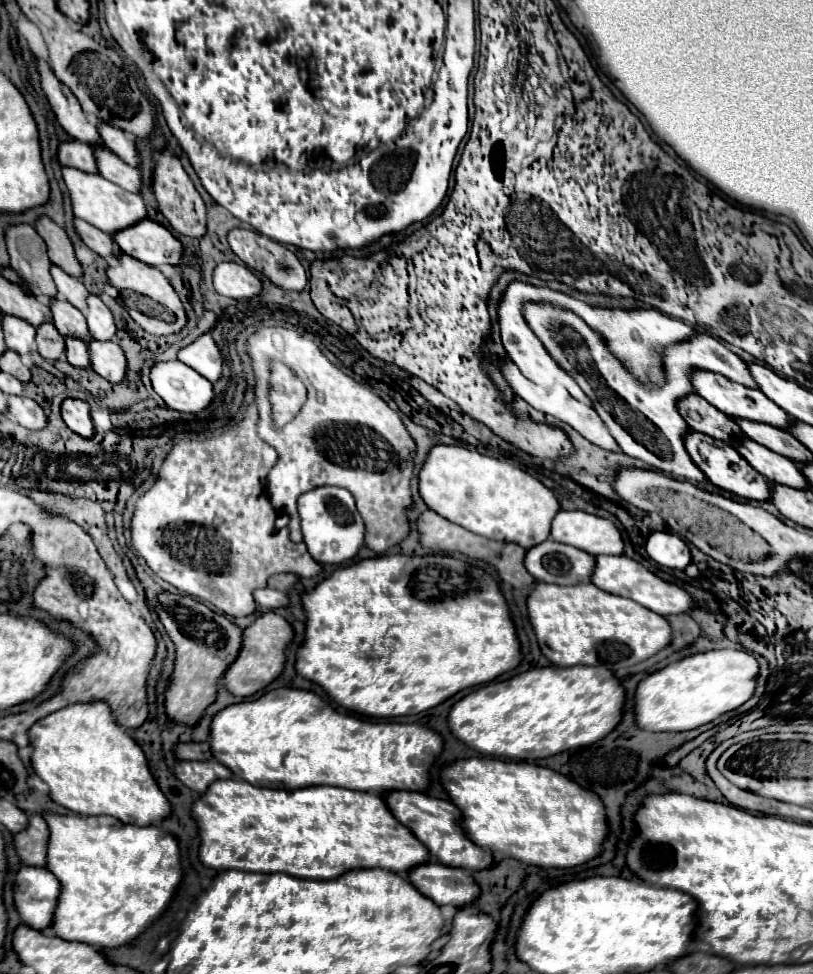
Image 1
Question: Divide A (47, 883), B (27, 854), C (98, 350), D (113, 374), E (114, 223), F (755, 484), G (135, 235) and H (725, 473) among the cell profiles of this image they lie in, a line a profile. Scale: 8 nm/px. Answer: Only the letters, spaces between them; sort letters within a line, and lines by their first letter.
A
B
C D
E
F H
G

